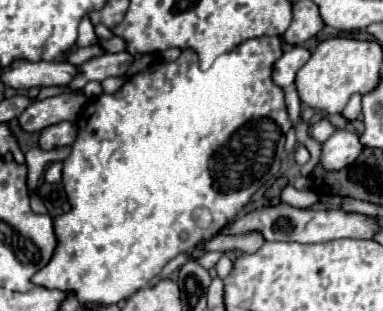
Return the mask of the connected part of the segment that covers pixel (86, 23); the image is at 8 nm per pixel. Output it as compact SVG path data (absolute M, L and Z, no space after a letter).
M84 16L82 22L80 22L80 28L78 28L78 46L92 46L94 44L94 26L92 22Z

